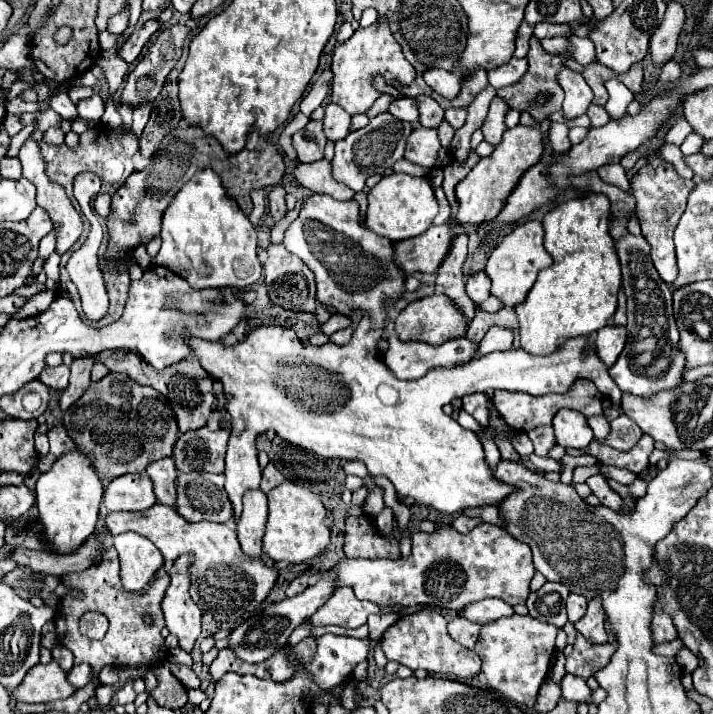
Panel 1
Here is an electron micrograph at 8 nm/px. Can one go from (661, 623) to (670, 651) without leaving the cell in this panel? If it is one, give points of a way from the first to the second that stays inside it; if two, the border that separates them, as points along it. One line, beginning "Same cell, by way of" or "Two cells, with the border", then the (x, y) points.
Two cells, with the border (655, 644), (664, 644), (670, 641), (675, 641), (679, 638)

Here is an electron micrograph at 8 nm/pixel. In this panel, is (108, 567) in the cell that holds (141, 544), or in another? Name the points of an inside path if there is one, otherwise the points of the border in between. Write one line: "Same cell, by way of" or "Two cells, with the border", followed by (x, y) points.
Two cells, with the border (111, 544), (117, 549), (119, 576), (126, 591), (140, 591), (152, 580), (156, 571), (162, 568)

